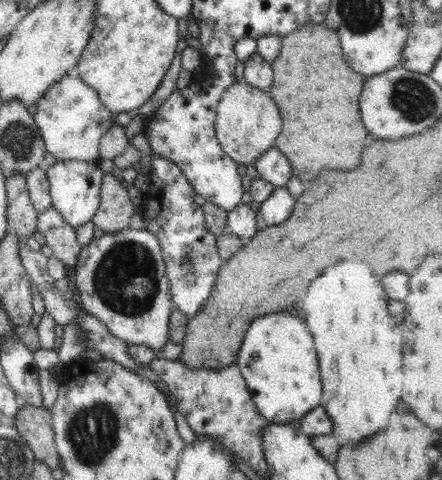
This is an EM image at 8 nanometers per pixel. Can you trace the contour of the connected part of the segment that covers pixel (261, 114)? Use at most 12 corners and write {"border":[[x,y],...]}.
{"border":[[236,81],[215,116],[223,151],[244,166],[274,146],[269,93]]}

